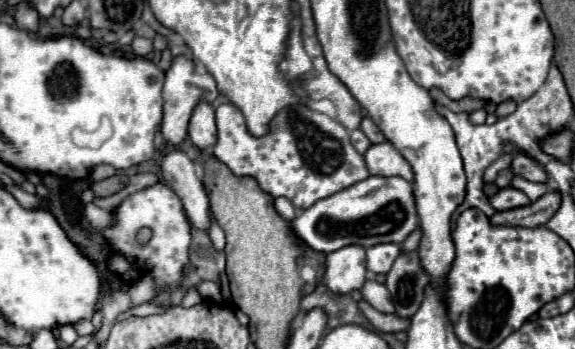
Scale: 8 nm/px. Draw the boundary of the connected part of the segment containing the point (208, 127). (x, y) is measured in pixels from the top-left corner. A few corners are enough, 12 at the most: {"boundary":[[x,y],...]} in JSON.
{"boundary":[[200,102],[188,126],[198,150],[216,144],[214,108]]}

